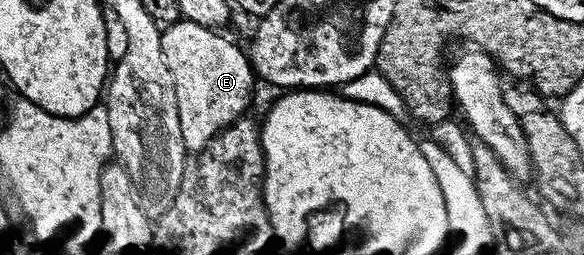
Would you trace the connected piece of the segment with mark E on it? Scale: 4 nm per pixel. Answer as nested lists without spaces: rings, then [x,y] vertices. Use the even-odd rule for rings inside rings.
[[[183,18],[160,34],[178,102],[178,126],[182,126],[182,142],[189,153],[202,151],[222,129],[241,119],[252,100],[254,73],[249,57],[245,49],[220,35],[224,34]]]

